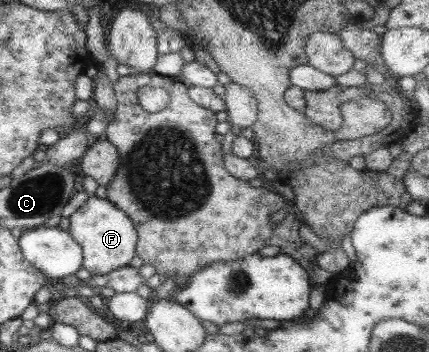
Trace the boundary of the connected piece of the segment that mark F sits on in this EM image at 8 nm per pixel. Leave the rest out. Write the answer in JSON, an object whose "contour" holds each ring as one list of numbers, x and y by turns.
{"contour":[[90,196,75,213,69,216,68,232,82,247,83,267,93,275,106,274,129,266,136,255,138,233,131,219,113,202,97,196]]}

